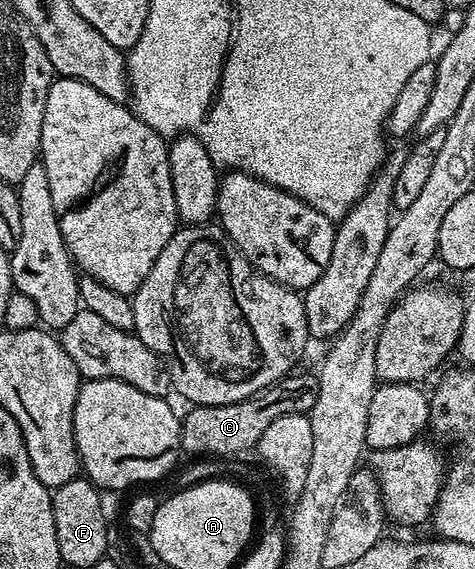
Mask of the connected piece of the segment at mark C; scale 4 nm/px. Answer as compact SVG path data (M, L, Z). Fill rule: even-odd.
M289 374L240 403L193 406L192 412L188 416L185 414L180 424L180 451L189 451L192 457L240 457L243 451L251 452L272 422L287 415L311 412L314 401L318 401L317 376L296 374Z

